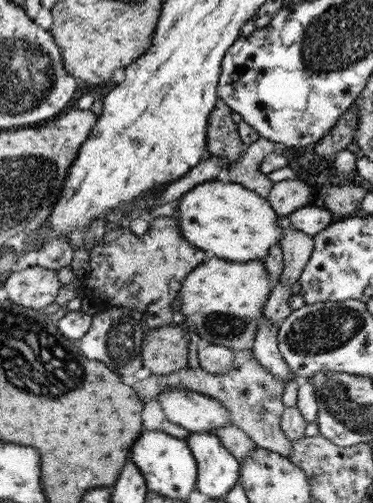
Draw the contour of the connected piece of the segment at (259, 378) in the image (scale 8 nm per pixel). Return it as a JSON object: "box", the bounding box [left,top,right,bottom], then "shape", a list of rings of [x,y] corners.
{"box":[132,349,292,459],"shape":[[[232,349],[232,351],[235,355],[235,359],[233,359],[235,363],[233,363],[231,371],[227,371],[227,373],[217,375],[217,373],[208,373],[201,367],[193,370],[186,366],[184,369],[165,376],[152,374],[146,379],[135,382],[132,387],[144,404],[150,403],[167,387],[189,389],[213,397],[228,408],[230,424],[242,429],[258,445],[258,448],[266,449],[289,459],[292,454],[292,442],[288,440],[281,429],[281,416],[285,410],[285,406],[282,404],[282,393],[284,393],[286,383],[274,379],[274,376],[257,362],[252,349]]]}

